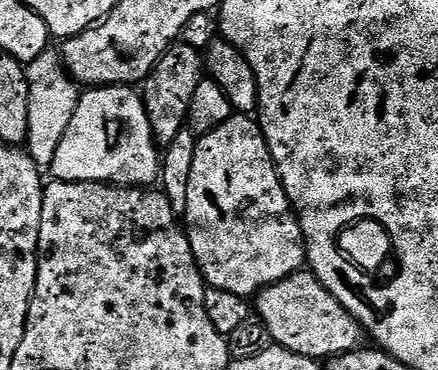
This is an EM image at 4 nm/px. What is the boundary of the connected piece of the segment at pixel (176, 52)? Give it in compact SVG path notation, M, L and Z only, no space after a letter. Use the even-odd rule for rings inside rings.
M182 43L171 44L170 49L160 58L160 62L156 62L150 75L146 77L140 92L148 122L152 126L152 134L155 141L162 146L170 144L172 138L176 138L176 134L180 134L180 130L187 127L192 97L196 95L196 86L200 86L204 78L203 53L197 52L190 44Z

